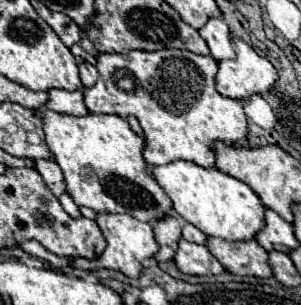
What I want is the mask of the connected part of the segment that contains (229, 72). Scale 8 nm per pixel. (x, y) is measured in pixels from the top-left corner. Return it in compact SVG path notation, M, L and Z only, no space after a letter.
M233 38L233 46L237 58L219 62L219 72L215 76L217 92L233 100L271 92L279 80L275 66L239 38Z

